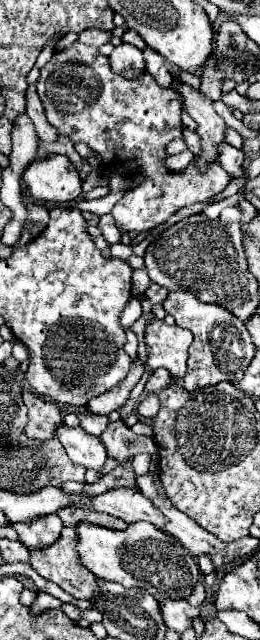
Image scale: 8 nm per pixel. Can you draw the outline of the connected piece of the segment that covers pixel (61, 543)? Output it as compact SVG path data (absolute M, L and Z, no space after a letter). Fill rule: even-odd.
M63 528L59 540L47 548L29 548L31 566L49 582L61 586L67 594L77 600L93 600L93 594L99 592L97 576L81 566L79 556L75 556L77 536L71 528Z

